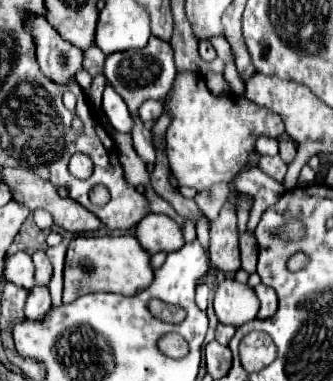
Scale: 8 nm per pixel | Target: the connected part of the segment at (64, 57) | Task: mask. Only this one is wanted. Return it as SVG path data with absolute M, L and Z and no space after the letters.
M35 16L29 22L37 46L39 68L51 82L69 84L73 76L83 70L83 52L65 42L45 18Z

